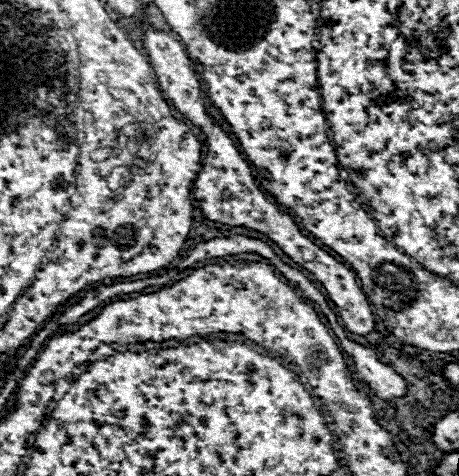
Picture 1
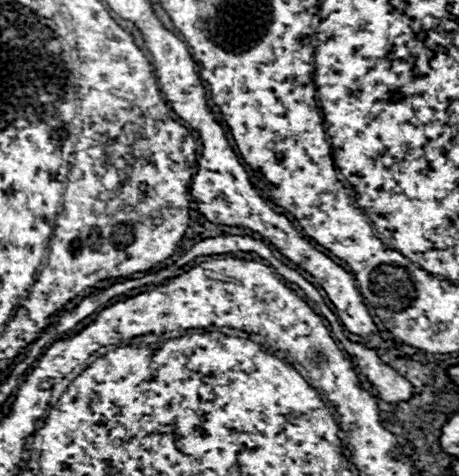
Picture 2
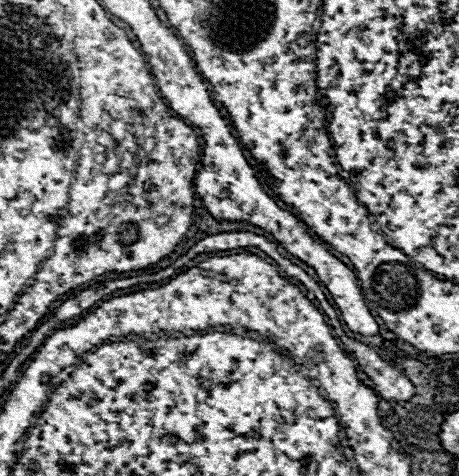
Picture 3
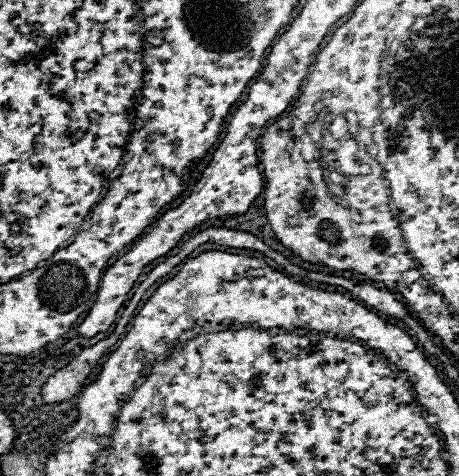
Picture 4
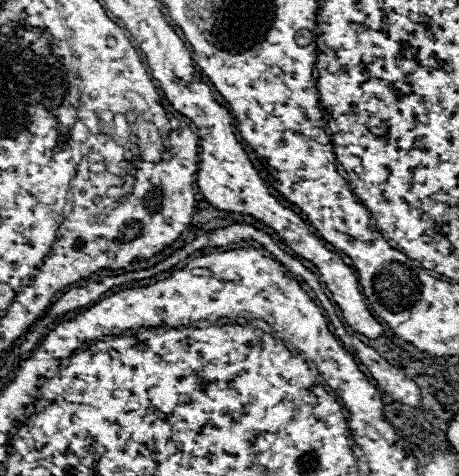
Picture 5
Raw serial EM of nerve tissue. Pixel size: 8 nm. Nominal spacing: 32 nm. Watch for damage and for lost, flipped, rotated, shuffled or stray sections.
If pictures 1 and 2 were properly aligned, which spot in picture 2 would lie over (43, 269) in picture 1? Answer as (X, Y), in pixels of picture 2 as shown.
(38, 279)

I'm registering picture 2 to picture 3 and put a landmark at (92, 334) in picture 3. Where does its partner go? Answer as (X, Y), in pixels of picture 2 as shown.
(91, 340)

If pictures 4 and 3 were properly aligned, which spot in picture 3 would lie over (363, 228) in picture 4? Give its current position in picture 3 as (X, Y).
(95, 228)

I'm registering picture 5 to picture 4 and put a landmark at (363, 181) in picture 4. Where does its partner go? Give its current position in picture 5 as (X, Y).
(95, 181)

